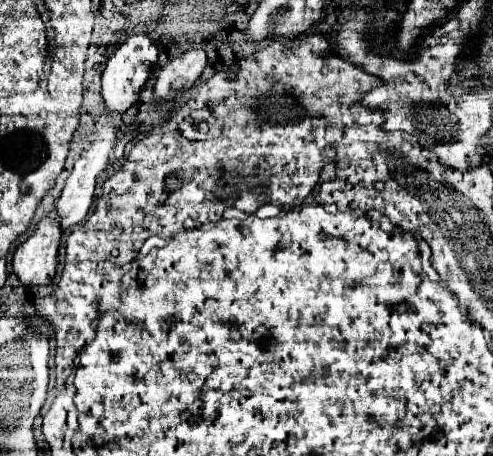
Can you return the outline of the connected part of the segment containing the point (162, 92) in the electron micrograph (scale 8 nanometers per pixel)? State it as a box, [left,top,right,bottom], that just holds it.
[155,48,207,100]

